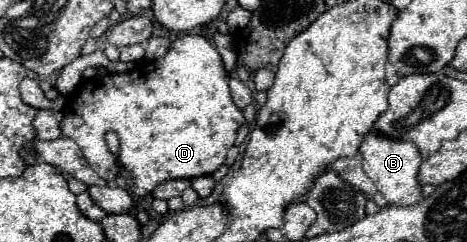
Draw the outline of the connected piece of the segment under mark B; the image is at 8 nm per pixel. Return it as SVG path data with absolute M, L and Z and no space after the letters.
M373 130L363 138L359 154L363 158L365 174L375 182L377 190L387 198L389 204L411 206L421 198L419 184L417 184L417 168L423 160L423 154L419 154L419 148L415 146L415 142L387 138L381 132Z

